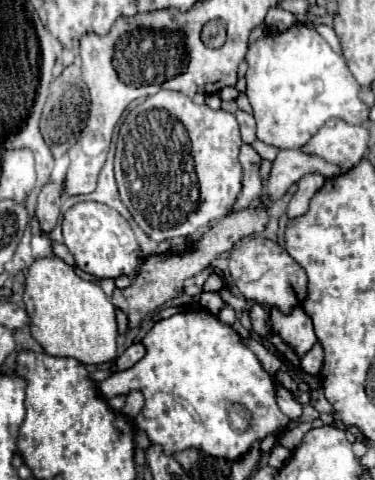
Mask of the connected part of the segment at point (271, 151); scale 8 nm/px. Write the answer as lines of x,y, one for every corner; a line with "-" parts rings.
254,141
252,147
258,151
258,155
262,155
262,159
268,159
268,161
274,161
276,155
278,155
278,151
280,151
278,147
266,145
266,143
262,143
262,141

